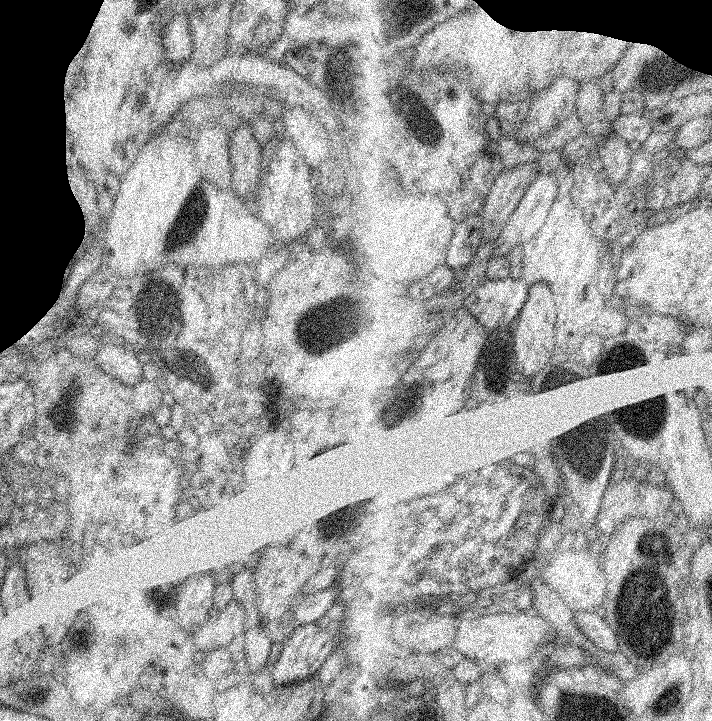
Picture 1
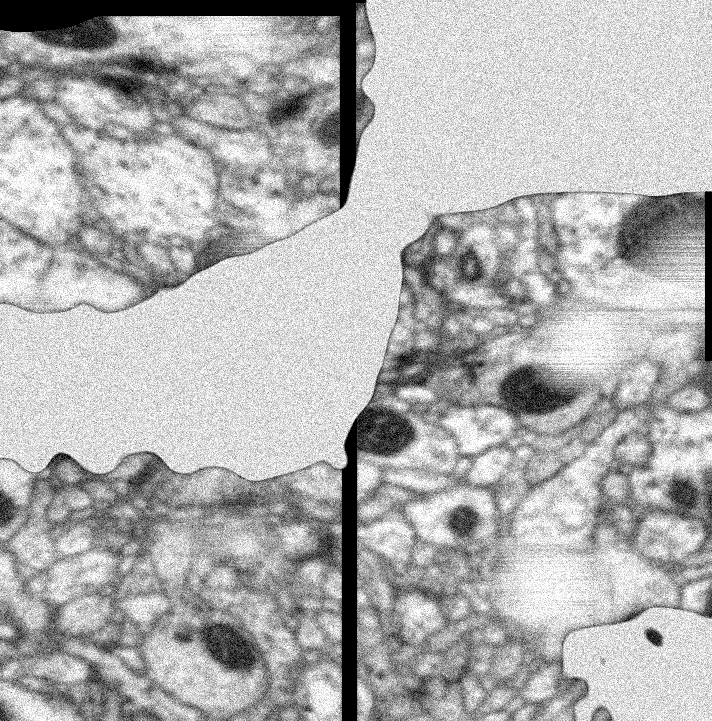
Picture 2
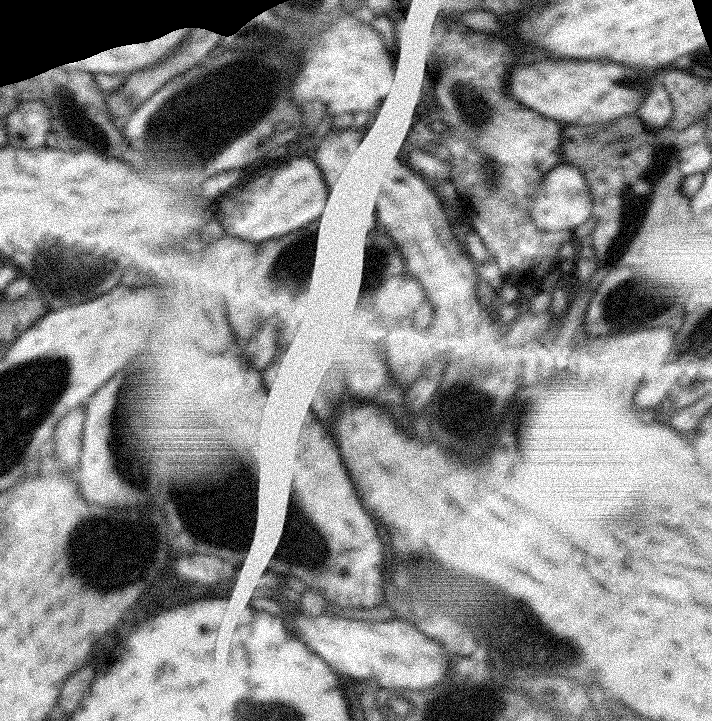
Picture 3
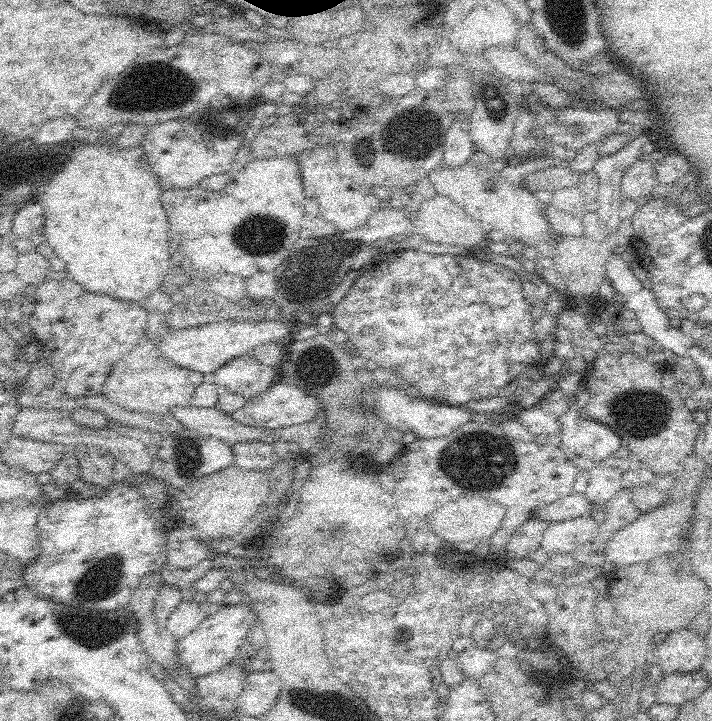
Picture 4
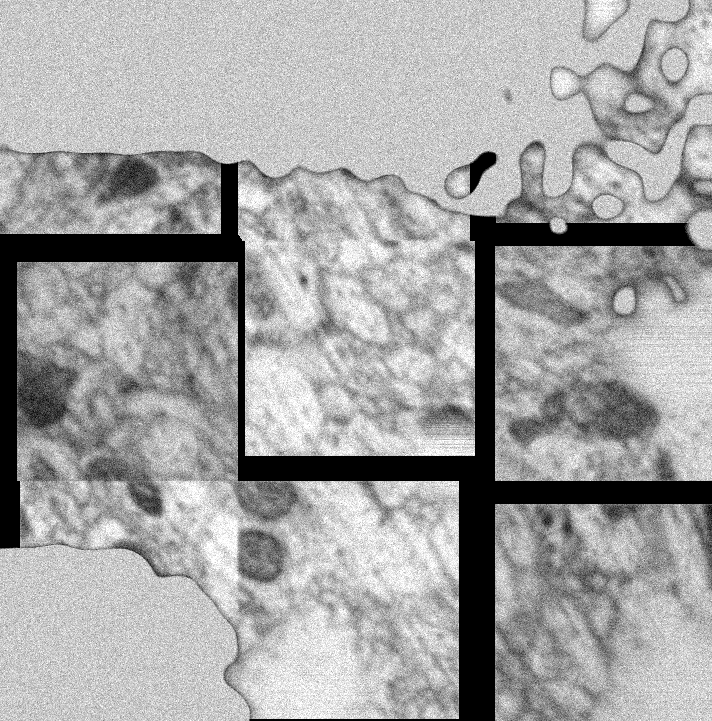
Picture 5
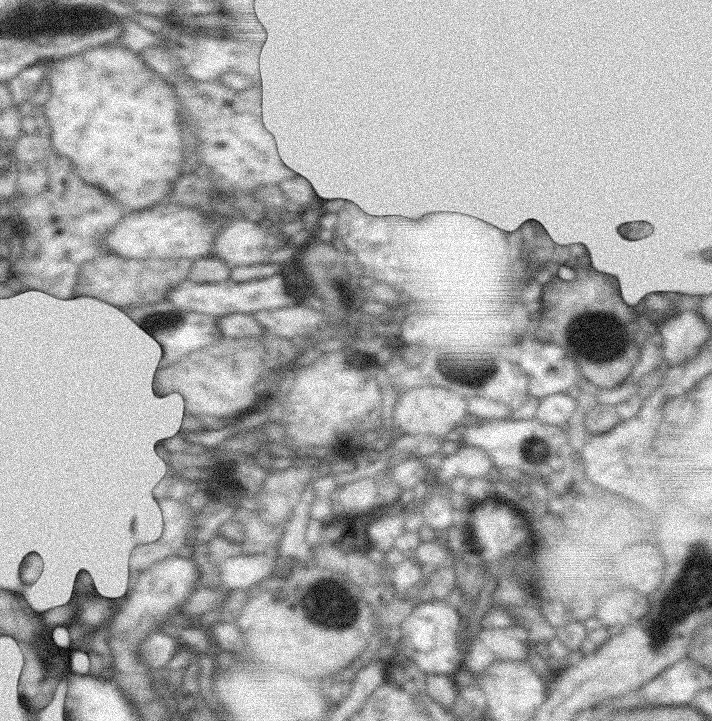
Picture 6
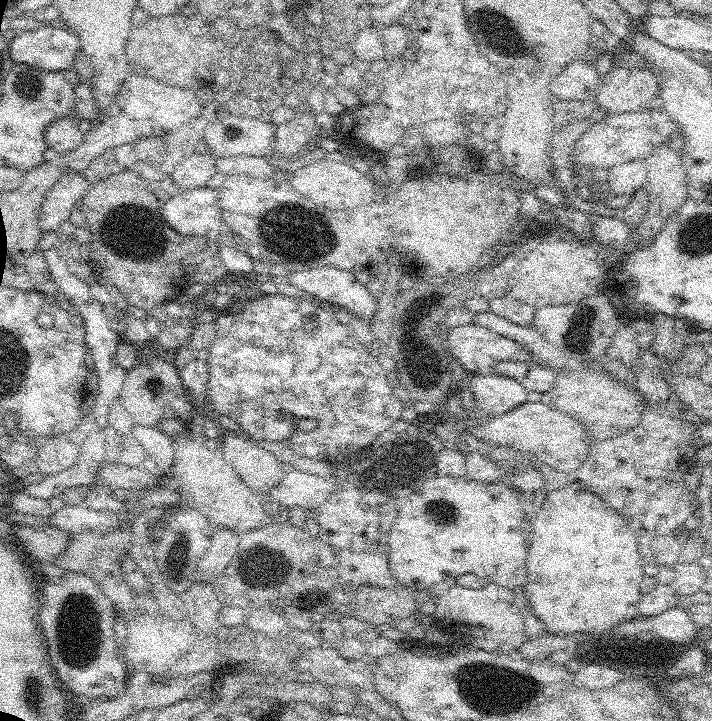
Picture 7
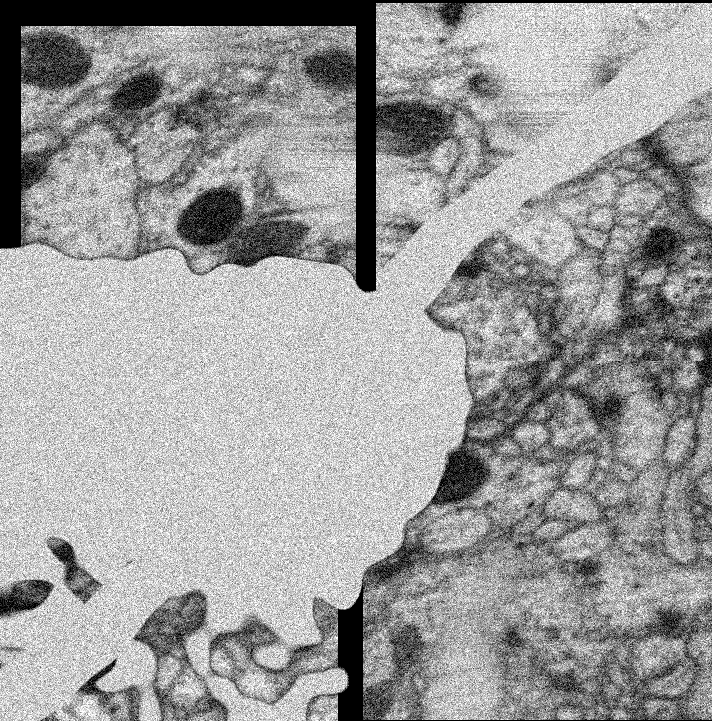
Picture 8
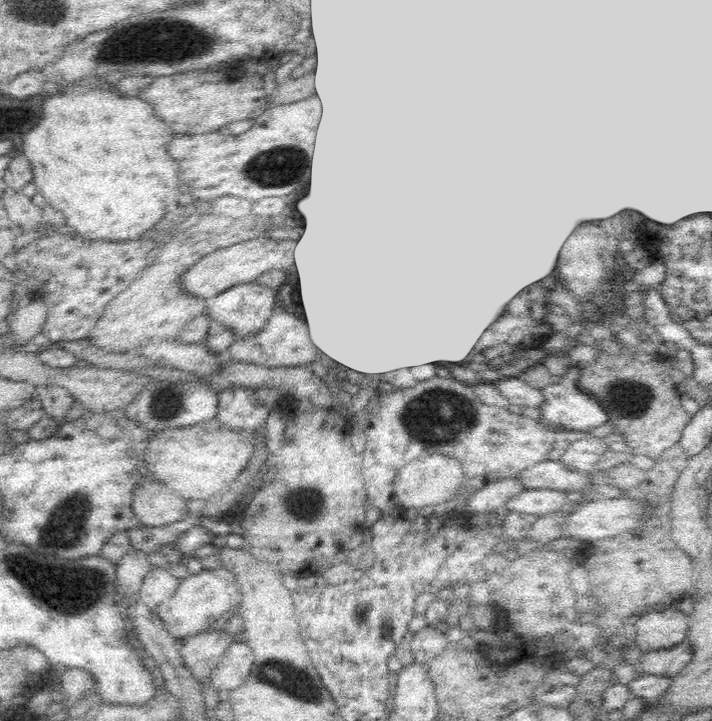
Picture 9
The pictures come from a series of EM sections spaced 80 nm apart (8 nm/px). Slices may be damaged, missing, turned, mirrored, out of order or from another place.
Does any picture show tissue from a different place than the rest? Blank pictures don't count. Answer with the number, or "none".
3

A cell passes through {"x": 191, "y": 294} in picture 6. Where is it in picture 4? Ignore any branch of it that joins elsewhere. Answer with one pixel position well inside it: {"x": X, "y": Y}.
{"x": 283, "y": 406}

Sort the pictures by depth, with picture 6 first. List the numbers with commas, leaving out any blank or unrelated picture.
6, 2, 7, 4, 9, 8, 1, 5

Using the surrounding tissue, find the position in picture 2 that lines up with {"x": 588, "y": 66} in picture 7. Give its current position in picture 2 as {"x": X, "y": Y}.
{"x": 133, "y": 625}

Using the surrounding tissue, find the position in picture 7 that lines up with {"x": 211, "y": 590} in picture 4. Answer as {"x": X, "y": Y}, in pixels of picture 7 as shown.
{"x": 594, "y": 193}

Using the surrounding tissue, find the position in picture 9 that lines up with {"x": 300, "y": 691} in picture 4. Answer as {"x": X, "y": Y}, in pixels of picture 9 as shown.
{"x": 275, "y": 665}

